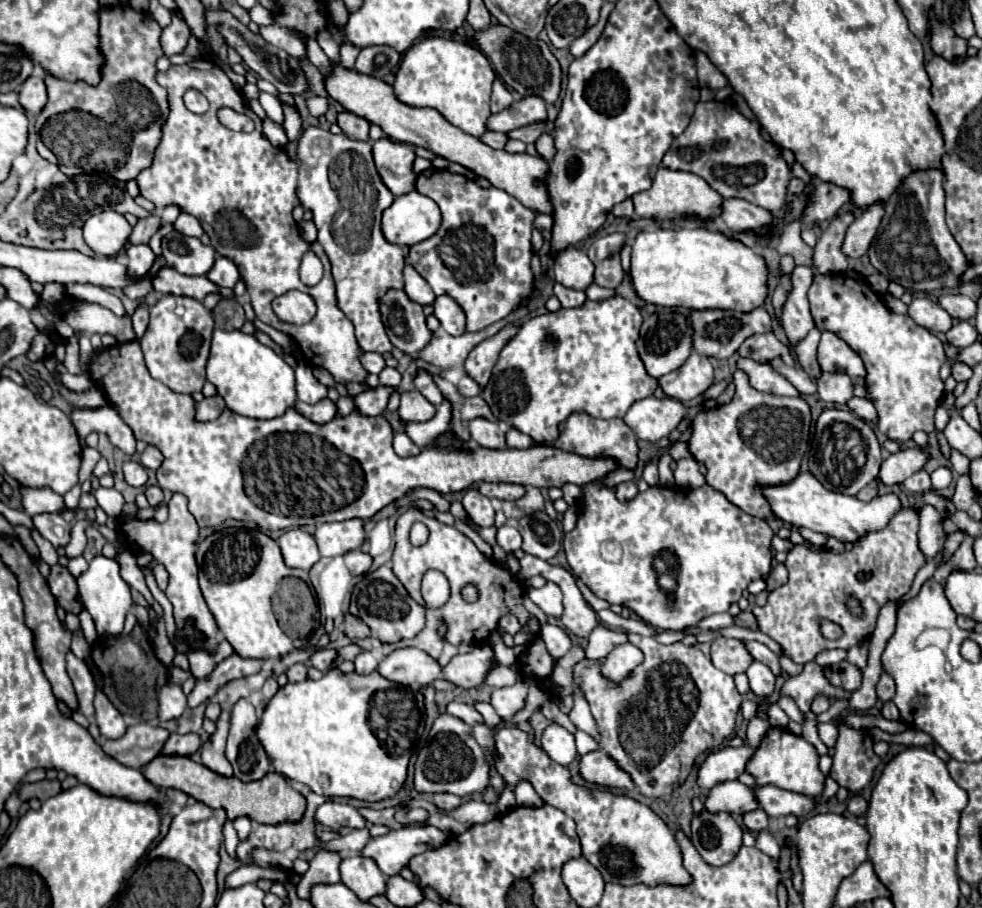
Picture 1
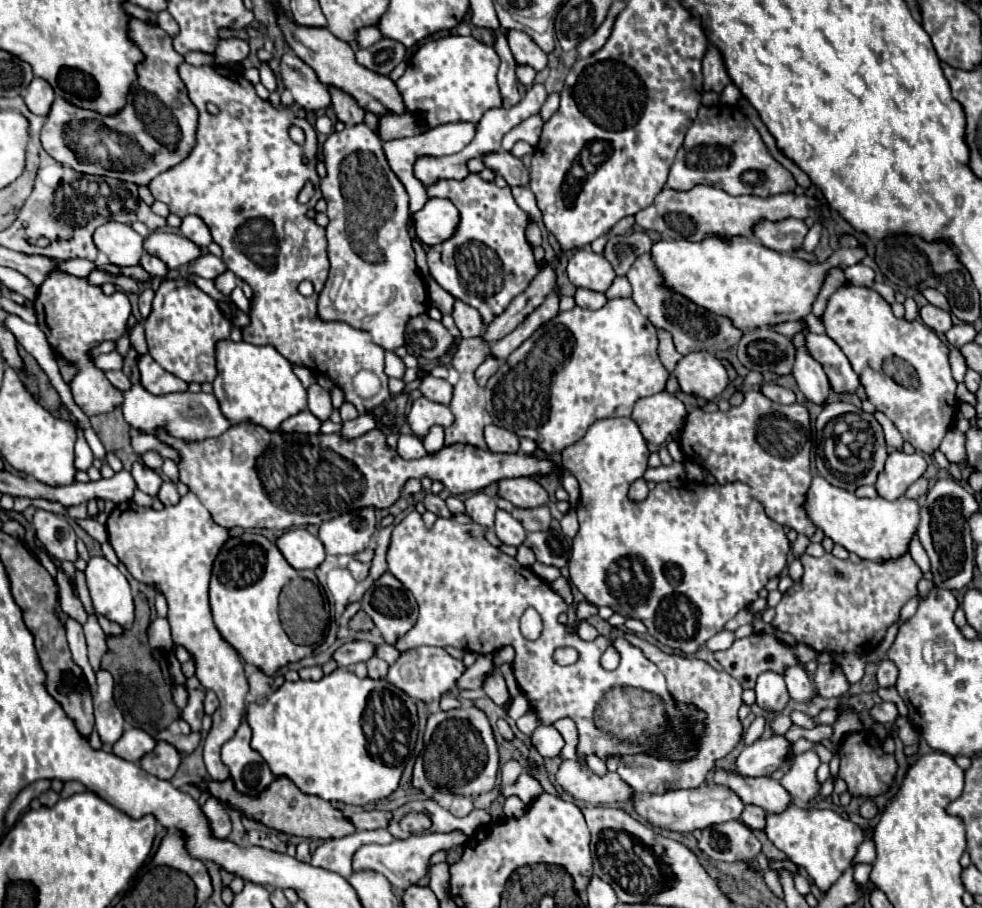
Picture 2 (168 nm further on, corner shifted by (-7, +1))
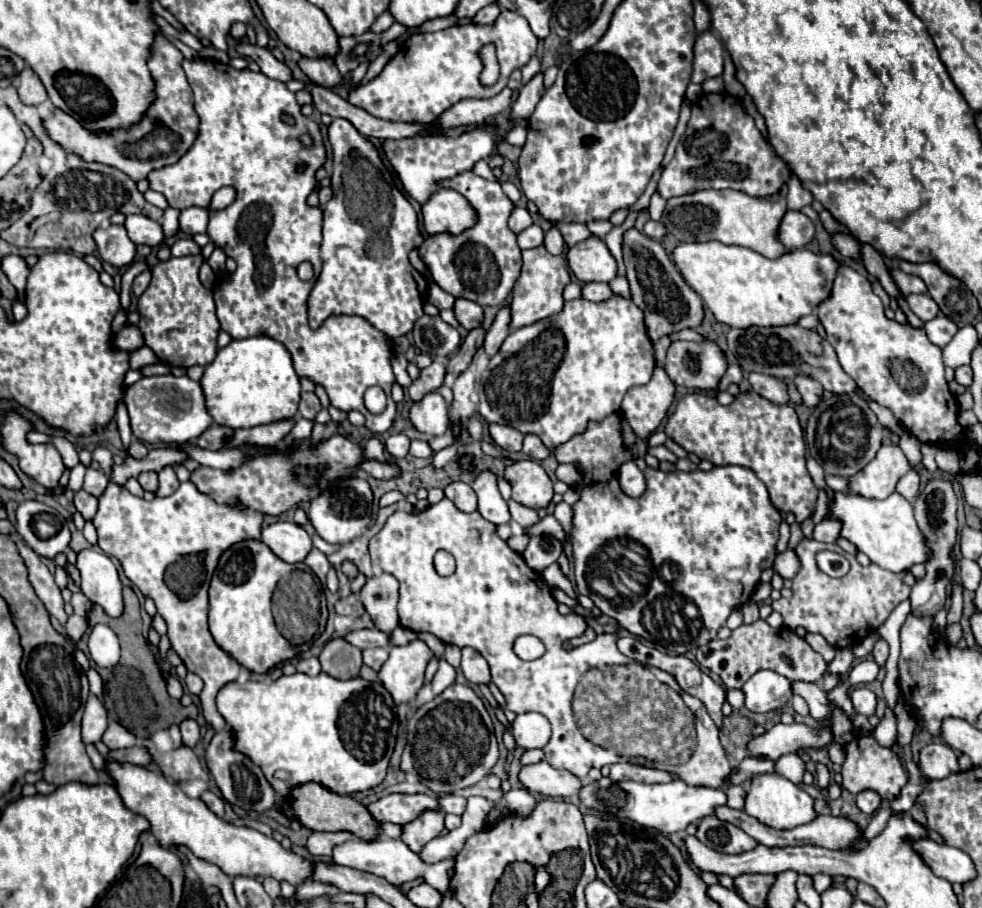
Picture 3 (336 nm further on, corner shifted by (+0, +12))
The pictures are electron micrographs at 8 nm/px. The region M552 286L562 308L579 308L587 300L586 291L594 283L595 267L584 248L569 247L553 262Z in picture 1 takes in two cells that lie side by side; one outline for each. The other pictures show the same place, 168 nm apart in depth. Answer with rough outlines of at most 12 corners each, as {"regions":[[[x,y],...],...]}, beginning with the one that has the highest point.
{"regions":[[[584,248],[555,257],[554,283],[580,291],[594,283],[595,267]],[[554,283],[551,293],[562,308],[579,308],[587,300],[586,291]]]}

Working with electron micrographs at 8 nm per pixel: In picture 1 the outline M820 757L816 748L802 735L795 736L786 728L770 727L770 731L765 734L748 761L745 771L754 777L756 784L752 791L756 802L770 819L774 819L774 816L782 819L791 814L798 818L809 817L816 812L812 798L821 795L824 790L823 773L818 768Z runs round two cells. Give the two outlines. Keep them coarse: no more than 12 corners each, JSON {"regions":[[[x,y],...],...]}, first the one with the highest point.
{"regions":[[[773,728],[746,773],[755,786],[814,798],[820,755],[803,736]],[[772,784],[754,785],[770,819],[816,812],[813,799]]]}

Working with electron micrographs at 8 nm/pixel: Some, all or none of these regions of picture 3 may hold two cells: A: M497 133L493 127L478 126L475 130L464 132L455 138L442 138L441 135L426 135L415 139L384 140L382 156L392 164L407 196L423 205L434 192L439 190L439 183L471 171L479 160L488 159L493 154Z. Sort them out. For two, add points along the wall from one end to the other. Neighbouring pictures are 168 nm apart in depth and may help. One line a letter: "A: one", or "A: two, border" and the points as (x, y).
A: one

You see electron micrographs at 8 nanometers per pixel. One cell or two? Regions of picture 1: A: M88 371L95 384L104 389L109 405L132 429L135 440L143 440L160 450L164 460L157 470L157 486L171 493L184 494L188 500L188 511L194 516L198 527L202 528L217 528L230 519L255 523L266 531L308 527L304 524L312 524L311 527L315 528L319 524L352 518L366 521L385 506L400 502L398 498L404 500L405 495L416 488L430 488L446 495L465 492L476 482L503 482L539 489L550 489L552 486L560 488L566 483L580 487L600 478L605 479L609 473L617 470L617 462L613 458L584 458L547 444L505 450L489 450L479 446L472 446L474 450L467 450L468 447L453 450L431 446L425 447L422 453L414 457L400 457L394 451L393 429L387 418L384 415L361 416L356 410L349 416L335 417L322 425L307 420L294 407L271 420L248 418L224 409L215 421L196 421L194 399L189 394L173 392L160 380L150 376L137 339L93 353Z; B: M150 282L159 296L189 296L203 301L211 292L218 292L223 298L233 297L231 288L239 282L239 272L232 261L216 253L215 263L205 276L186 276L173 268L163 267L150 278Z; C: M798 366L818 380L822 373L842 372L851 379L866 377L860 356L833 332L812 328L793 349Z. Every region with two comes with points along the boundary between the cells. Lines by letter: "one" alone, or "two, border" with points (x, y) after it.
A: one
B: two, border (204, 277), (207, 277), (217, 285), (230, 289)
C: two, border (822, 332), (816, 345), (816, 361), (822, 372)

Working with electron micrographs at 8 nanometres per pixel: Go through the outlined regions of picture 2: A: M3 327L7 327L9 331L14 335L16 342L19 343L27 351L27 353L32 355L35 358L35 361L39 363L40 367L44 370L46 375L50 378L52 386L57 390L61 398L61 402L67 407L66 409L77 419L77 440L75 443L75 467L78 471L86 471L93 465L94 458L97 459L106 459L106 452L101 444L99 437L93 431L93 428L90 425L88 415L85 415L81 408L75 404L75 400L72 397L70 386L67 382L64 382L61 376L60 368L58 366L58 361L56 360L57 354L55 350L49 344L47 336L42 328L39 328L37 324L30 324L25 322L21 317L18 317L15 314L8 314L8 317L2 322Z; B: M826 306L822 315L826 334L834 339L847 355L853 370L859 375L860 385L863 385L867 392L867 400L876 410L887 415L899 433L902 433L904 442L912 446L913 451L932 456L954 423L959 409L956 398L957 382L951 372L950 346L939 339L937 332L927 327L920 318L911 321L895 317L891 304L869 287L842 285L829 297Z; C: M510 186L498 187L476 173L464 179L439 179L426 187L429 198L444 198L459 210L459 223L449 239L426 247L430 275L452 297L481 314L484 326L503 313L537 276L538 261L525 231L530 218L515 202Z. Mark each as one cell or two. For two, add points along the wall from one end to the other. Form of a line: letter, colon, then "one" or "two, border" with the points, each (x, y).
A: two, border (77, 428), (83, 432), (84, 438), (94, 457)
B: one
C: one

